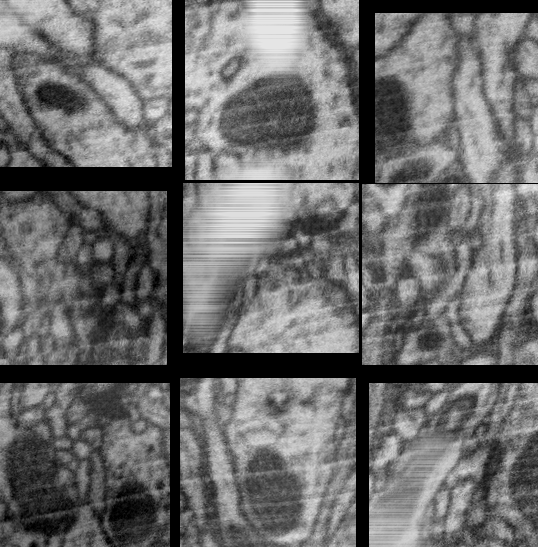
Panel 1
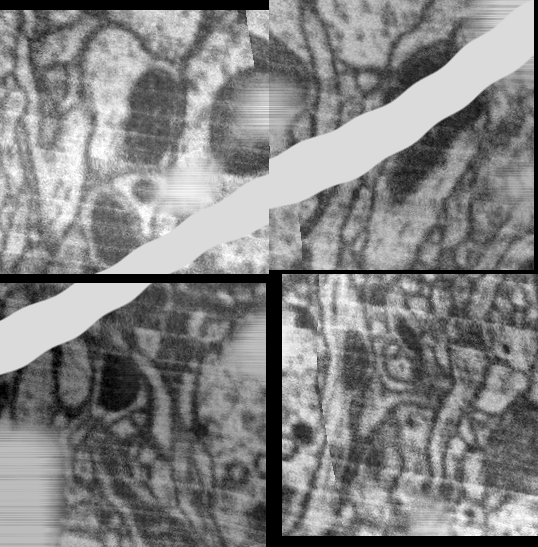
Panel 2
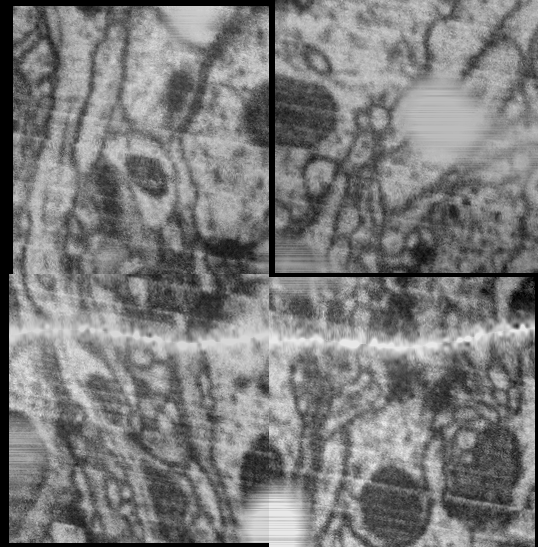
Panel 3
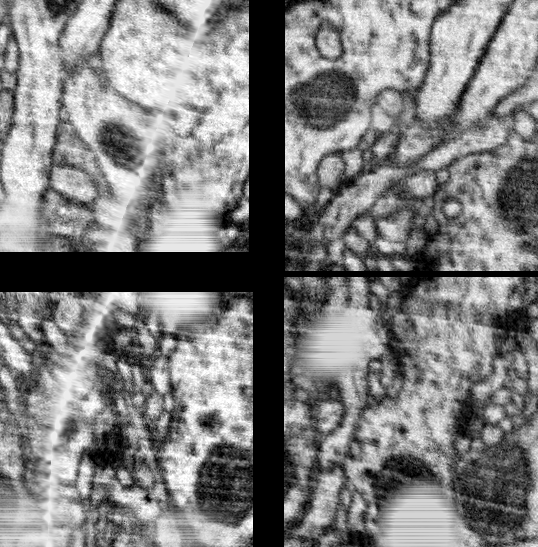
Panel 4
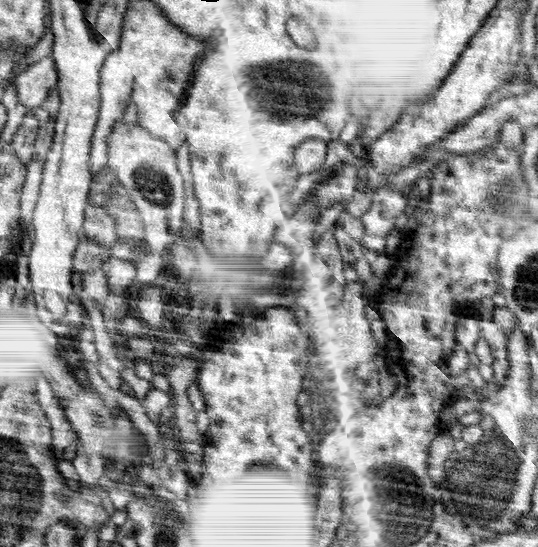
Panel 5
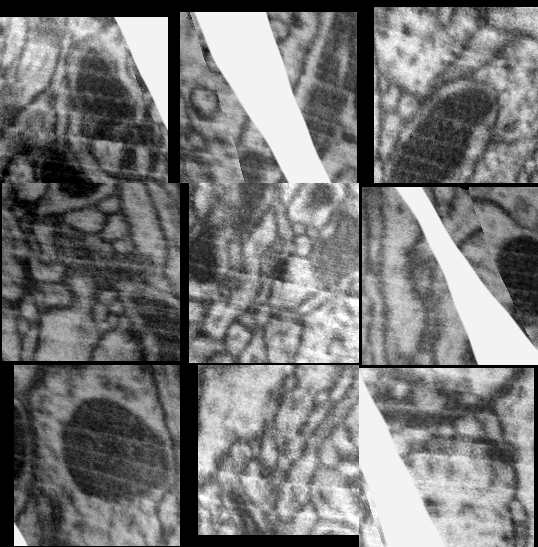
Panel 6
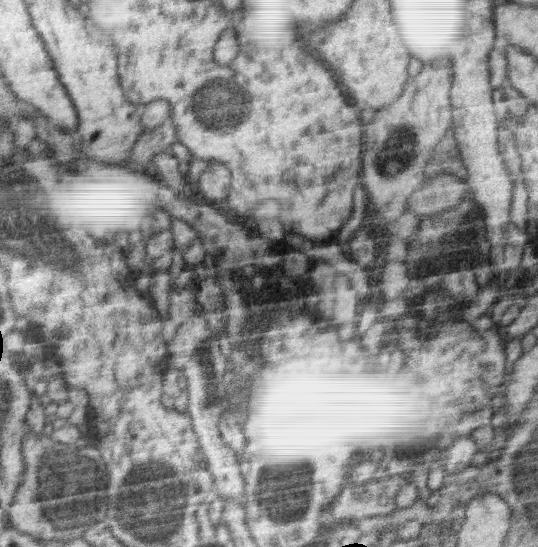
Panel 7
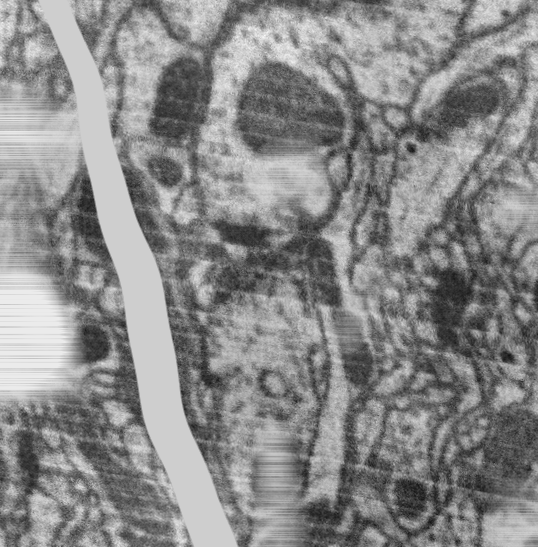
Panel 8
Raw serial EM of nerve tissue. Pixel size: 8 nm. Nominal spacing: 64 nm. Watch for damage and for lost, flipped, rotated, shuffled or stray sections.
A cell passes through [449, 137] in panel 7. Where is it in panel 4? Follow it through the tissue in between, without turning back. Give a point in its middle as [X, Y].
[70, 150]

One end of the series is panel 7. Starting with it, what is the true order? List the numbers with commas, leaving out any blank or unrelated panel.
7, 4, 5, 3, 1, 8, 2, 6

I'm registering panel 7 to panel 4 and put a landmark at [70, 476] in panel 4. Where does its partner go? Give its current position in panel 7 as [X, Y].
[453, 460]

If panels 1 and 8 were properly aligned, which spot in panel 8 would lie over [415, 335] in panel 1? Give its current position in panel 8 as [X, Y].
[108, 342]

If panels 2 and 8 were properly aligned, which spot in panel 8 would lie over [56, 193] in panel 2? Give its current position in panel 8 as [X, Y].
[46, 180]

